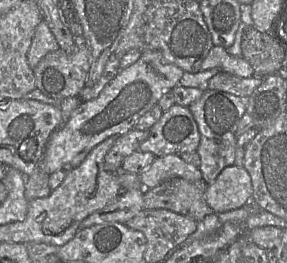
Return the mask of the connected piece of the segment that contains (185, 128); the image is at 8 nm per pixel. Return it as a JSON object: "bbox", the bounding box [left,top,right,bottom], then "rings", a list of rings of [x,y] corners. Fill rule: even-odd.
{"bbox":[139,104,200,157],"rings":[[[174,104],[167,111],[163,112],[161,118],[149,129],[149,137],[140,144],[139,151],[151,152],[156,157],[197,151],[200,144],[200,132],[197,122],[189,107]]]}

